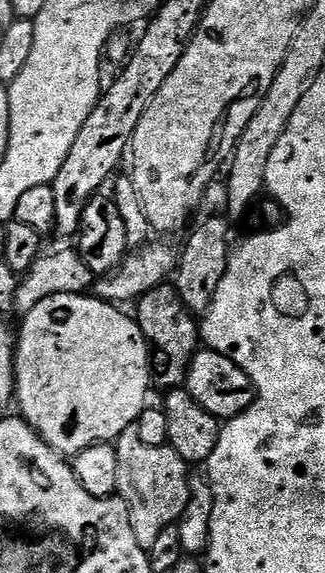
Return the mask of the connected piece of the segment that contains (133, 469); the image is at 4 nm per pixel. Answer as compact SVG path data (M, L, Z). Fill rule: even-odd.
M136 428L123 431L123 435L115 442L117 458L119 459L119 479L117 487L120 496L129 499L134 493L138 497L136 507L130 508L131 531L135 531L135 539L139 547L149 550L155 547L155 539L169 525L180 521L183 511L189 502L191 488L190 466L174 449L168 445L163 447L147 447L143 439L139 439Z

